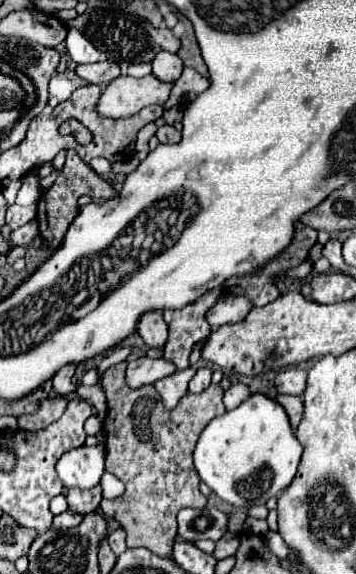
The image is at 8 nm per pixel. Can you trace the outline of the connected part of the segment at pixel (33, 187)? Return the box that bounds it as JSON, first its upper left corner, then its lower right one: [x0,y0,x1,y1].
[17,174,42,204]

